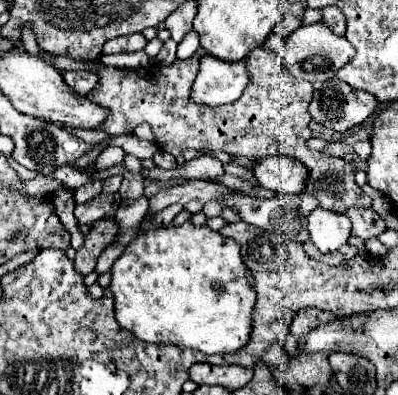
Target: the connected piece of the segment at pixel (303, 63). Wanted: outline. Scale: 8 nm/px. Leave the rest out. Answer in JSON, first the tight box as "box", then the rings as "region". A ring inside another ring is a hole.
{"box":[283,22,355,84],"region":[[[317,22],[311,26],[299,26],[287,38],[283,66],[291,76],[317,84],[317,82],[331,80],[337,74],[337,70],[341,66],[345,66],[353,56],[355,56],[355,48],[351,46],[351,42],[345,36],[339,36],[339,34],[331,32],[323,22]]]}

